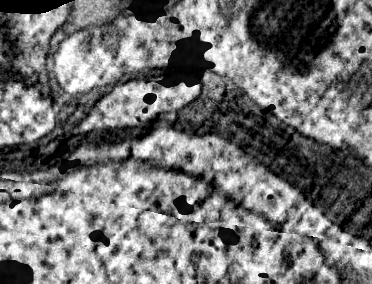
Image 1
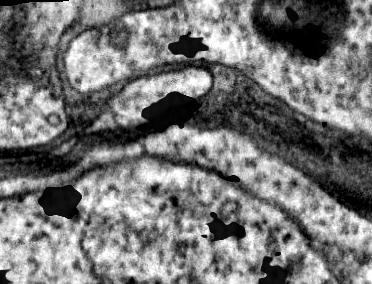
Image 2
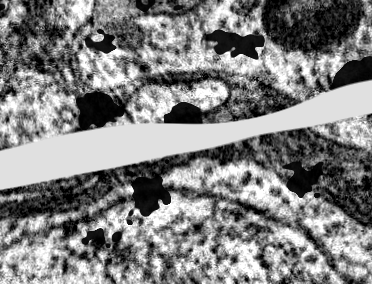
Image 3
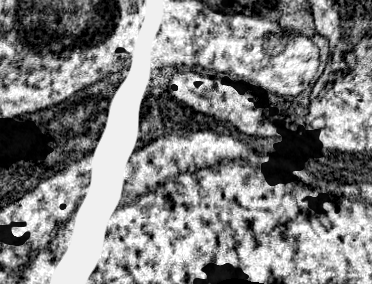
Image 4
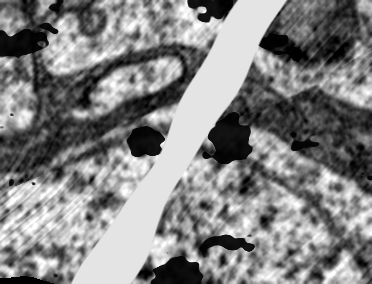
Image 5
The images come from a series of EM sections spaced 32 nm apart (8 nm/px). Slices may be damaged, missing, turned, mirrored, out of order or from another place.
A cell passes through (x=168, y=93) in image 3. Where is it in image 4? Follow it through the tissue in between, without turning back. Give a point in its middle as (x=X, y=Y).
(x=228, y=101)

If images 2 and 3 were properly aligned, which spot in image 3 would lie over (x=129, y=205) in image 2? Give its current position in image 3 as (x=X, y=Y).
(x=153, y=231)

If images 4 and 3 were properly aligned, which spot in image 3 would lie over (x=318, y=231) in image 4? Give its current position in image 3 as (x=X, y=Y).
(x=88, y=259)

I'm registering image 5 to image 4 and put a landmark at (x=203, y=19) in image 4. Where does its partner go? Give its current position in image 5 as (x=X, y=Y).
(x=157, y=0)

